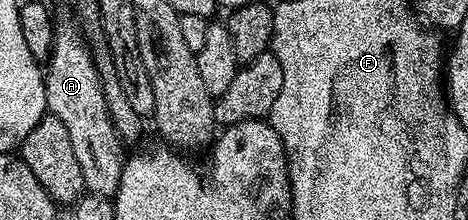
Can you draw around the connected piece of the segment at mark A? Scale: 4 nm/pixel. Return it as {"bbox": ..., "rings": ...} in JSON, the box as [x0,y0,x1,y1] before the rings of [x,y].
{"bbox":[43,24,127,197],"rings":[[[57,24],[57,33],[49,59],[43,68],[45,77],[45,107],[48,115],[59,118],[67,126],[71,147],[83,170],[83,182],[90,192],[112,197],[119,186],[127,159],[126,145],[111,122],[107,102],[103,98],[101,75],[93,61],[90,45],[73,24]]]}

